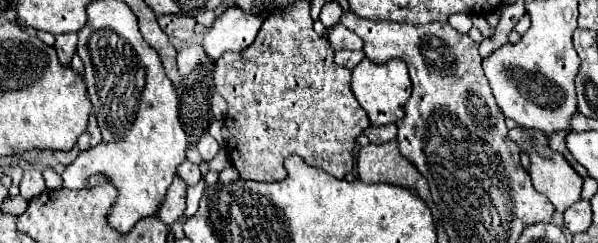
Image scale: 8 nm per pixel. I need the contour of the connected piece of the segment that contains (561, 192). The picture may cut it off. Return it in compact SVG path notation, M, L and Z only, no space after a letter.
M512 128L508 130L508 136L510 140L514 140L522 152L526 152L530 156L530 168L528 168L528 174L532 178L532 184L538 192L546 194L548 200L554 204L554 208L558 212L566 212L574 202L580 200L580 192L582 192L582 178L574 172L574 168L566 162L566 158L558 152L554 152L550 146L536 146L530 138L530 134L524 130L524 128Z

